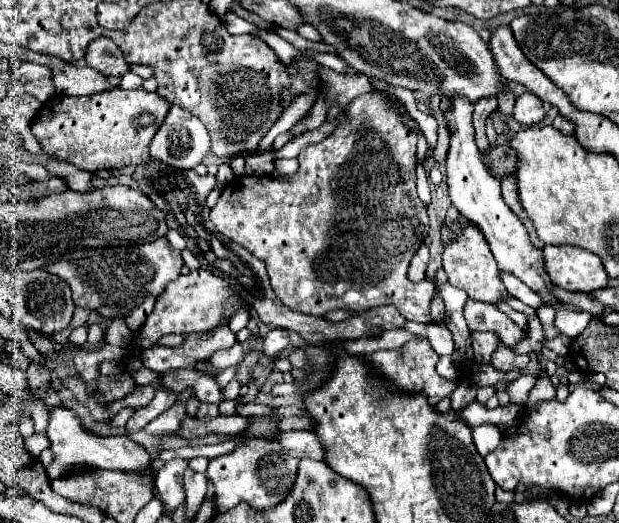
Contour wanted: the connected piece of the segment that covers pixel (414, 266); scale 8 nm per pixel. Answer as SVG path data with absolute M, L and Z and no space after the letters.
M422 244L422 246L418 248L418 252L414 254L414 258L412 258L412 262L410 262L410 268L408 268L408 278L410 278L412 282L420 282L420 280L426 278L426 264L428 264L428 258L430 258L428 246Z

